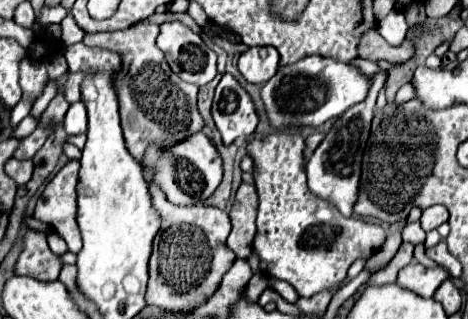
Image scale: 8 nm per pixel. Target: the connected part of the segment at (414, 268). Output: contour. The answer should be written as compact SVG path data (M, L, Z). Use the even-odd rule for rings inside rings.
M409 263L403 267L397 275L397 285L403 285L403 289L411 289L413 293L419 293L421 297L433 297L435 289L447 279L449 271L443 267L427 269L419 263Z

